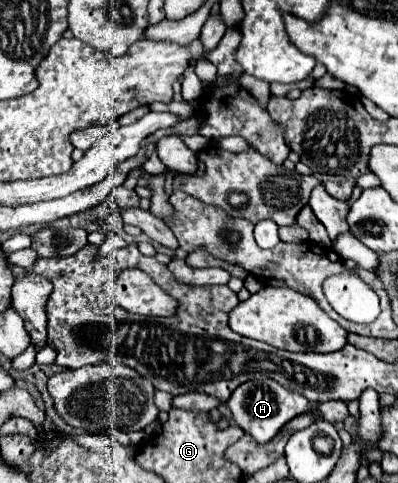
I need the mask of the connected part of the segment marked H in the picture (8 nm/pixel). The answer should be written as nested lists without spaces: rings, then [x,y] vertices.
[[[265,376],[251,378],[249,382],[245,382],[239,388],[235,388],[235,392],[231,394],[231,398],[227,400],[227,406],[233,412],[235,424],[245,434],[253,436],[257,444],[269,442],[281,430],[281,426],[285,426],[295,416],[307,414],[307,412],[315,410],[315,406],[309,400],[301,398],[301,394],[285,390],[281,384],[277,384],[277,382],[273,382],[271,378],[265,378]]]

